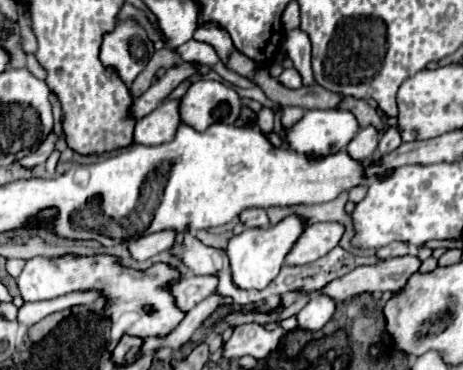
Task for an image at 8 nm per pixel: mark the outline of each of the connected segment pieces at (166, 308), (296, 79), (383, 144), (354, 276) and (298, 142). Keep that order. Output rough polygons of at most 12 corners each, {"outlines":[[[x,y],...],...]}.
{"outlines":[[[110,255],[26,261],[16,283],[24,301],[100,289],[128,333],[170,333],[184,319],[164,287],[178,273],[146,273]],[[284,69],[278,77],[284,87],[302,87],[302,77],[296,69]],[[388,127],[380,139],[378,151],[382,155],[400,147],[398,127]],[[420,259],[356,267],[322,291],[334,301],[404,289]],[[312,109],[286,129],[296,153],[344,151],[360,127],[346,109]]]}

